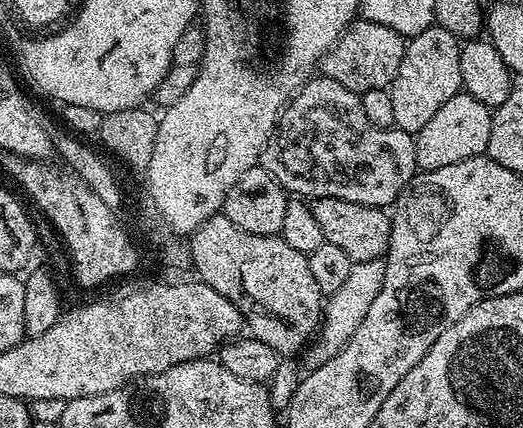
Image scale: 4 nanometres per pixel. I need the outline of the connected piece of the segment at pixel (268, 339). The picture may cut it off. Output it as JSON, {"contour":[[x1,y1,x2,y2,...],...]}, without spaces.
{"contour":[[218,214,207,218,207,222,192,232,188,248,201,283,211,286,211,290,219,290,223,298,230,300,241,311,242,321,247,325,248,331,249,328,253,331,250,332,252,339,271,346,271,350,275,350,281,358,292,357,289,356,292,352,299,351,301,347,304,349,314,339,323,319,323,297,311,274,308,255,287,246,280,234,247,234,247,230,239,230,231,218]]}

